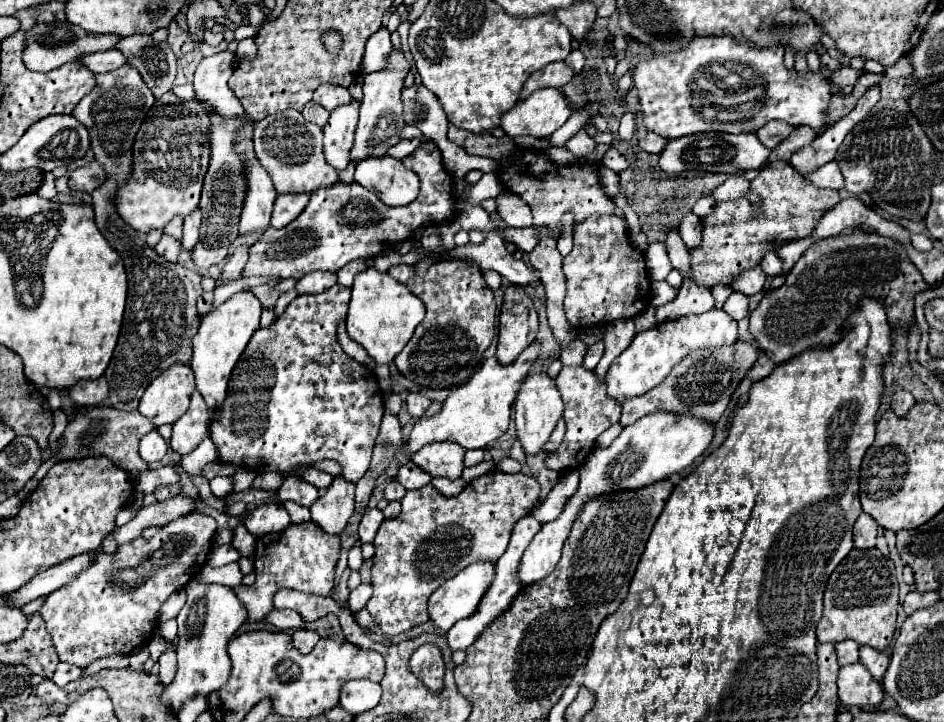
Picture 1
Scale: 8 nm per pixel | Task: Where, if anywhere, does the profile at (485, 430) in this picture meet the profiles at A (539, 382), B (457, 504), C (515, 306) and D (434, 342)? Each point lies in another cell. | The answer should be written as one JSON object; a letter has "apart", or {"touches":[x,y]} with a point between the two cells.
{"A":{"touches":[519,385]},"B":"apart","C":{"touches":[516,356]},"D":{"touches":[469,377]}}

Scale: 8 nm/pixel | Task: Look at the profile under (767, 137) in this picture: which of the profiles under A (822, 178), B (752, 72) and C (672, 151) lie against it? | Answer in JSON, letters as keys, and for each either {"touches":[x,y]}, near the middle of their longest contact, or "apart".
{"A":"apart","B":{"touches":[774,120]},"C":{"touches":[760,142]}}

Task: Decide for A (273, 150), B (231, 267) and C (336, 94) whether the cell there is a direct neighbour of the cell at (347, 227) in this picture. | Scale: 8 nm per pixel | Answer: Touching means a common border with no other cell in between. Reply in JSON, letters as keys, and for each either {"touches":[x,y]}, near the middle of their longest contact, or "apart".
{"A":{"touches":[325,187]},"B":{"touches":[246,262]},"C":"apart"}

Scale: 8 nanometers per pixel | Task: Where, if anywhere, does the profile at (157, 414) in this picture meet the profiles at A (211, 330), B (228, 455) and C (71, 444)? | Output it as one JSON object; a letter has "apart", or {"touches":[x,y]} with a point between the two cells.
{"A":{"touches":[193,376]},"B":"apart","C":{"touches":[146,417]}}

